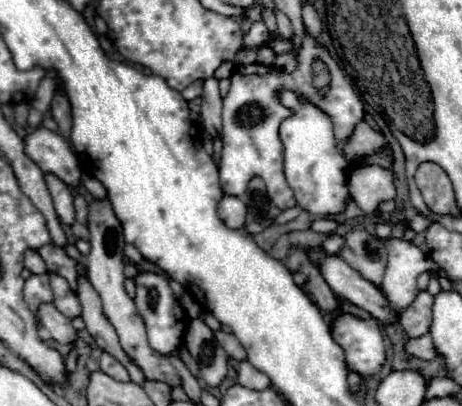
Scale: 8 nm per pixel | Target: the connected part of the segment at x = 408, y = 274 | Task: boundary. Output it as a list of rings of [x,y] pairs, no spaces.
[[[403,238],[386,241],[388,262],[384,273],[384,295],[396,313],[404,311],[420,293],[416,281],[418,275],[428,269],[438,269],[438,265],[418,247],[408,247],[410,243]]]

